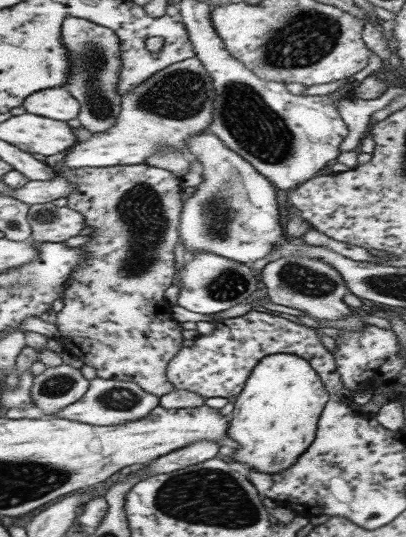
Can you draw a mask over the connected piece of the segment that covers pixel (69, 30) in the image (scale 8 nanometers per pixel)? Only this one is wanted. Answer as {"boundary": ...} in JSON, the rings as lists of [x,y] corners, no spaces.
{"boundary":[[[72,16],[61,21],[60,34],[70,65],[70,79],[65,80],[65,88],[79,103],[76,117],[79,125],[91,134],[104,131],[115,124],[121,108],[121,97],[116,89],[121,65],[119,38],[111,29]]]}

